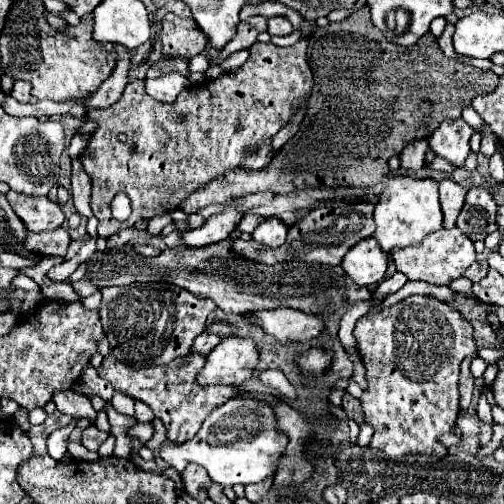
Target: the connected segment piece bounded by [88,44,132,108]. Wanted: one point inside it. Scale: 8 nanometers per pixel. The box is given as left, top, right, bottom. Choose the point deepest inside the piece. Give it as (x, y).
(111, 89)

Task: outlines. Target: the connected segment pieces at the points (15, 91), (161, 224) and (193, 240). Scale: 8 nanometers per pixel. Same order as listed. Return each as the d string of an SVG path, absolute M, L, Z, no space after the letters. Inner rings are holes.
M16 80L12 86L12 98L18 102L28 102L30 100L30 84Z
M170 213L163 214L161 216L155 216L148 221L147 231L152 236L157 236L161 233L164 227L173 222Z
M230 204L224 212L210 216L204 226L182 232L182 236L180 236L182 246L202 248L202 246L208 246L208 244L222 242L232 234L232 230L238 226L240 218L242 218L242 214L236 210L234 204Z

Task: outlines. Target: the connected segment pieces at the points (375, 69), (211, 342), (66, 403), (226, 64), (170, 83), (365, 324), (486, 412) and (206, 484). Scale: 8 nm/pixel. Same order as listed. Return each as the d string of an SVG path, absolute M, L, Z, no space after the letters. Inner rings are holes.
M368 6L360 8L342 22L330 22L326 28L318 28L308 42L308 64L314 72L314 88L298 132L274 154L272 162L262 170L252 172L236 168L226 176L220 176L200 190L192 192L192 196L188 196L188 200L184 200L184 204L180 206L186 214L194 214L208 204L230 202L262 190L288 194L328 186L374 186L388 174L388 158L398 156L406 142L414 138L428 138L442 120L460 118L462 108L470 104L472 96L480 92L492 92L498 86L498 74L494 74L492 70L480 70L446 58L432 32L424 34L414 46L408 48L388 42L386 36L372 24ZM426 98L434 104L430 120L424 120L420 114L420 102Z
M202 332L200 336L196 336L192 348L190 348L190 354L200 354L200 356L206 356L216 344L220 344L220 336L216 334L208 334L208 332Z
M74 390L68 392L58 392L54 396L56 408L64 414L70 414L72 418L84 418L90 424L96 424L96 410L92 408L90 400L84 394L78 394Z
M249 48L246 50L238 51L219 63L214 62L214 64L219 65L225 71L235 70L235 69L241 67L246 62L246 60L249 58L249 56L248 56L249 51L250 51Z
M162 74L158 78L148 78L146 82L146 94L160 102L172 102L176 96L190 86L190 80L180 74Z
M410 296L396 306L380 310L378 314L366 314L356 322L354 338L362 362L366 366L368 390L362 394L360 404L364 410L366 424L374 428L370 448L378 448L388 456L408 456L408 454L428 454L444 458L448 446L438 438L442 434L452 434L454 424L460 412L458 406L458 374L460 362L476 352L476 340L472 336L472 324L464 320L448 304L428 298L428 296Z
M482 394L482 396L480 396L480 400L478 400L476 416L478 416L482 422L488 422L488 424L492 424L492 422L494 422L494 420L492 420L492 412L490 412L490 404L488 404L488 400L486 400L486 396L484 396L484 394Z
M188 464L182 472L184 478L184 490L196 498L198 502L204 502L208 498L208 488L212 486L212 480L208 472L200 464Z

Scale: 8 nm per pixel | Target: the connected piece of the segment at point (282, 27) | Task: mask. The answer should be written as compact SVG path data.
M274 16L268 20L268 32L272 36L286 36L290 34L294 28L292 28L292 22L286 18L286 16Z

